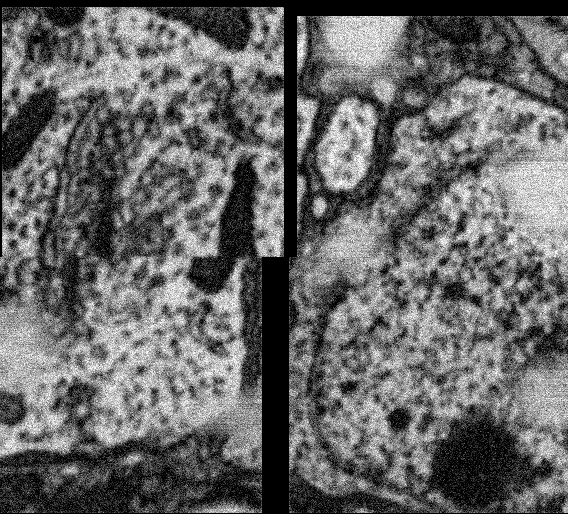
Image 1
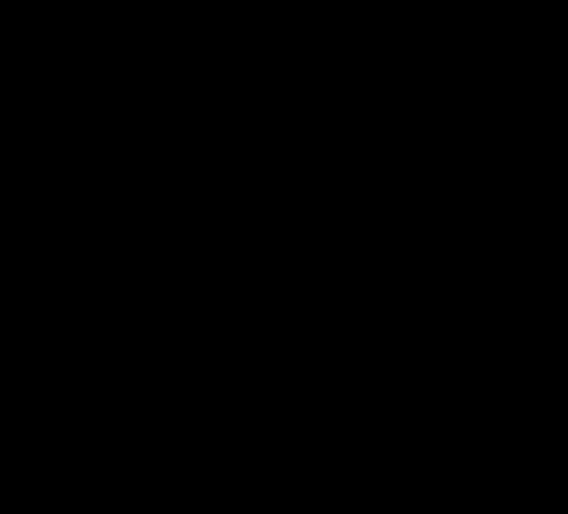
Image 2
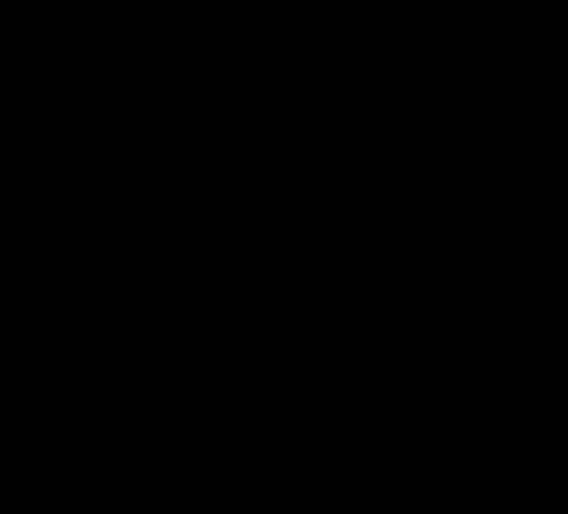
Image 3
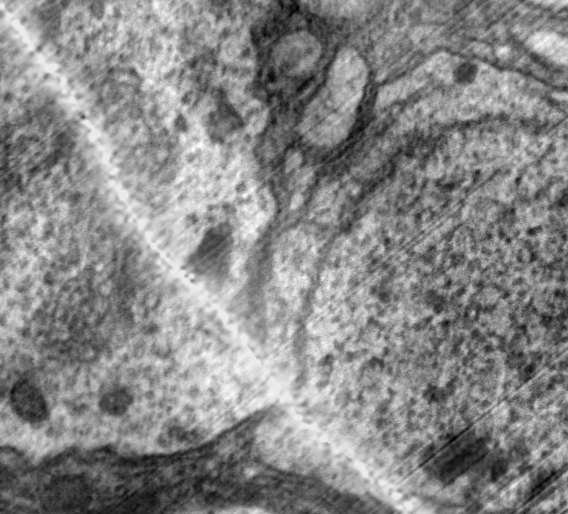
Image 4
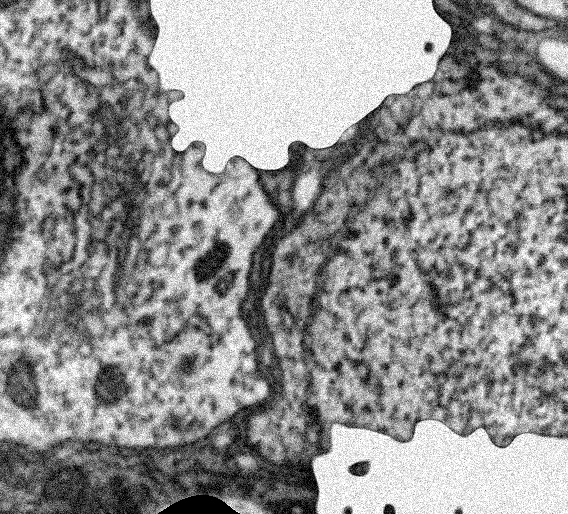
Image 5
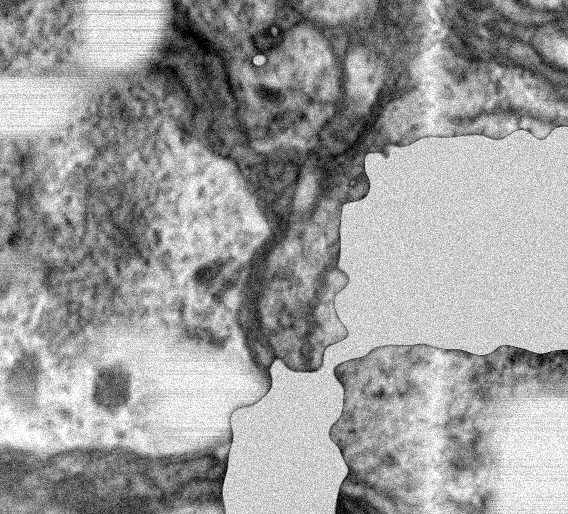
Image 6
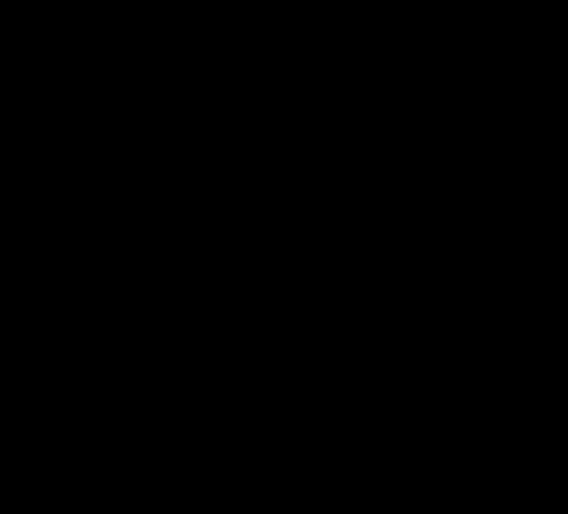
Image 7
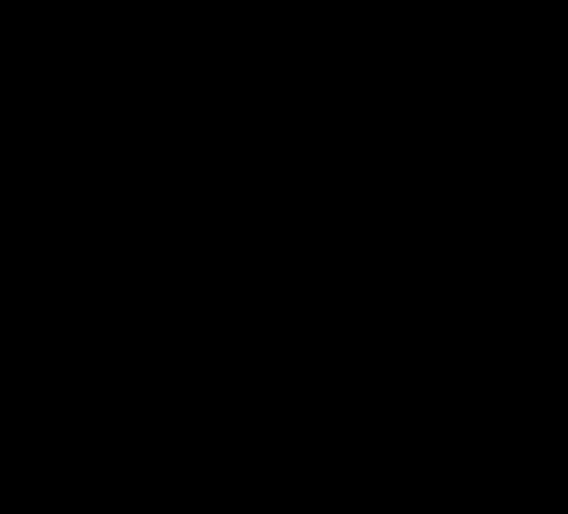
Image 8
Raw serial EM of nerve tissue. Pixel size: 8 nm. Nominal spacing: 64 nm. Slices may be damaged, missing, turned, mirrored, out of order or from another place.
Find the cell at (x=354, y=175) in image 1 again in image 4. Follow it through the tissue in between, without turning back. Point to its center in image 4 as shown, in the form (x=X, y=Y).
(x=348, y=75)

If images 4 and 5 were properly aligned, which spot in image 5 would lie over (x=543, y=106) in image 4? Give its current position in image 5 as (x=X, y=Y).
(x=549, y=114)

